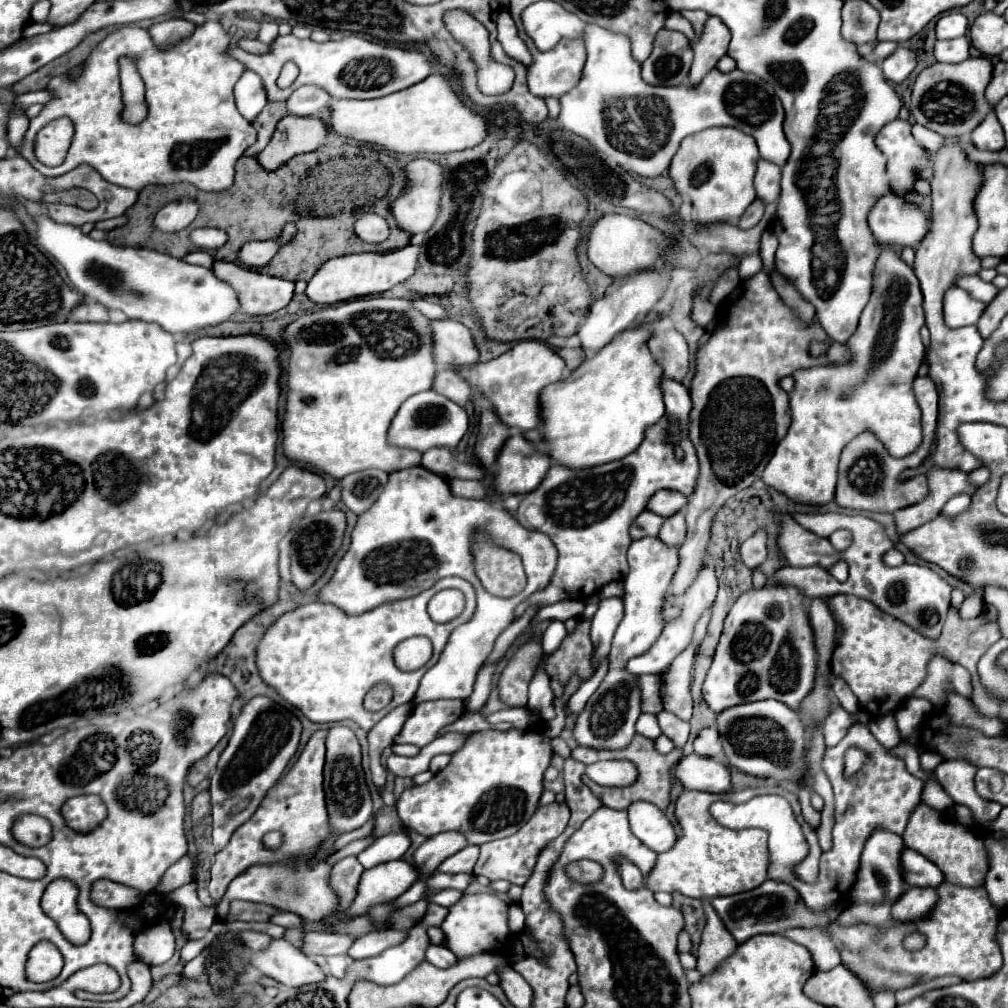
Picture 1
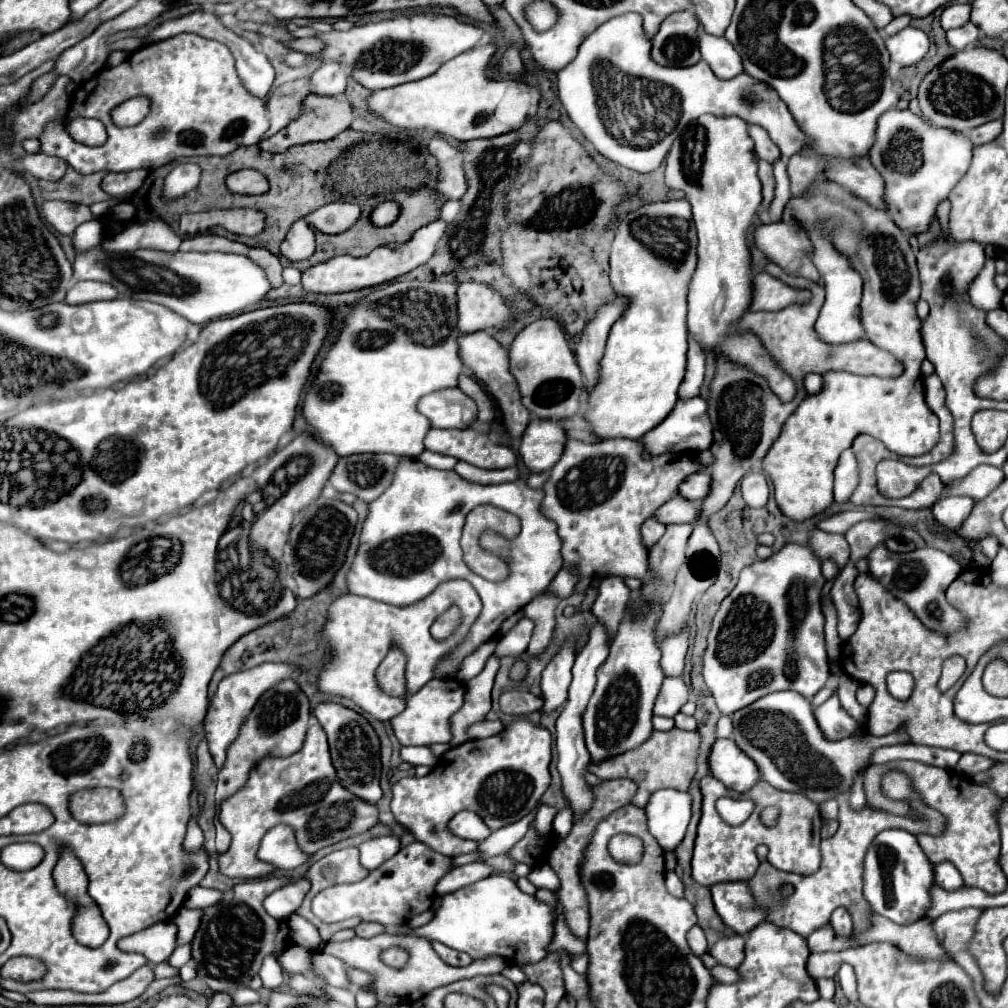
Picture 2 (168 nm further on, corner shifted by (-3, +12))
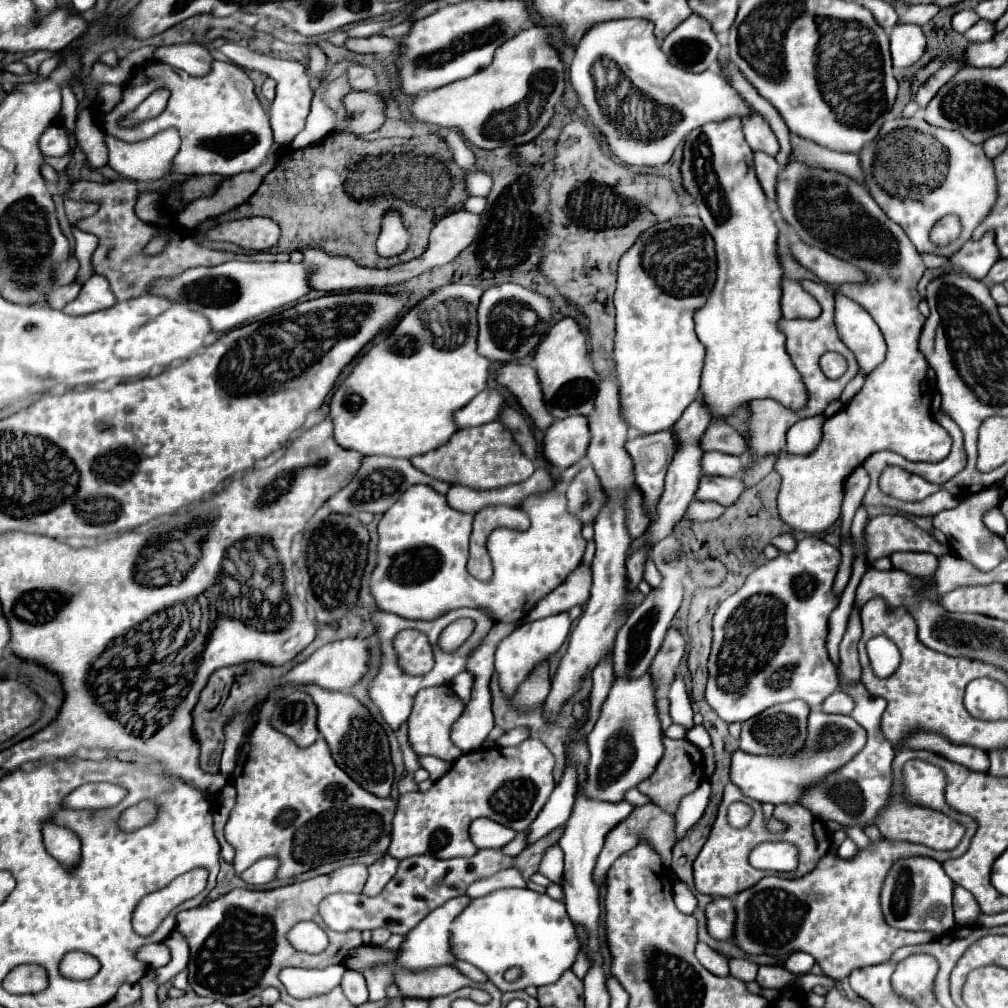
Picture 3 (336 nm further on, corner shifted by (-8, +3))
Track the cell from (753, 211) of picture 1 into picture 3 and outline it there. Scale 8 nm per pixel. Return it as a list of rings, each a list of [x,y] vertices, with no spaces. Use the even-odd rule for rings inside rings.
[[[763,151],[753,153],[753,167],[757,173],[757,179],[769,199],[775,199],[775,181],[777,181],[777,171],[779,165],[773,155],[765,155]]]

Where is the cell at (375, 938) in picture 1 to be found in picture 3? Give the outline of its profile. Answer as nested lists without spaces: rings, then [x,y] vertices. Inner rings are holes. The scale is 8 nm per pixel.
[[[499,889],[487,897],[473,899],[471,905],[455,919],[451,927],[451,947],[453,953],[485,971],[491,983],[495,983],[501,991],[517,991],[527,987],[543,987],[555,983],[577,959],[579,953],[579,941],[575,935],[575,929],[571,927],[571,921],[567,917],[563,901],[555,901],[549,895],[539,895],[531,889]],[[511,967],[521,967],[523,975],[515,983],[507,983],[503,979],[503,973]]]

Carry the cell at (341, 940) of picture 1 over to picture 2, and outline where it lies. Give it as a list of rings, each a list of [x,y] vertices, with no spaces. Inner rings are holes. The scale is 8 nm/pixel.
[[[360,922],[358,926],[356,926],[356,936],[360,936],[360,938],[372,938],[372,936],[376,936],[376,934],[382,934],[386,928],[382,926],[382,924],[372,924],[372,922]]]

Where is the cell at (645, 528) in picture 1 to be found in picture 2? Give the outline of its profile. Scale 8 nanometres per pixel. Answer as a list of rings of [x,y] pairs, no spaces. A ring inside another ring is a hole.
[[[676,496],[676,498],[664,502],[664,506],[660,506],[652,516],[662,524],[672,524],[672,522],[690,522],[692,524],[698,516],[698,504],[690,502],[682,496]]]

